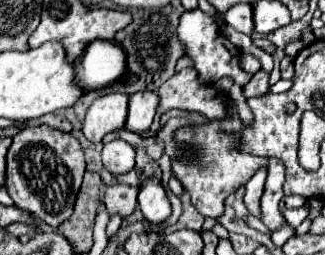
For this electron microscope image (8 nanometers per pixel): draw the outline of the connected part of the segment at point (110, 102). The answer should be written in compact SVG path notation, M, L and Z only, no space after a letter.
M111 93L93 101L83 121L83 135L91 143L99 143L107 133L121 129L127 117L127 95Z

